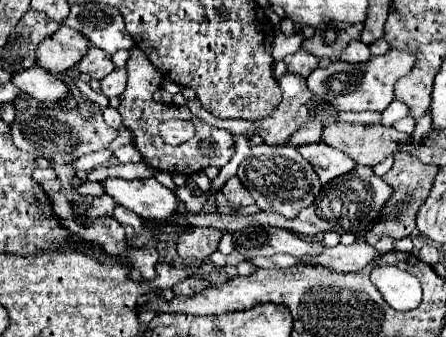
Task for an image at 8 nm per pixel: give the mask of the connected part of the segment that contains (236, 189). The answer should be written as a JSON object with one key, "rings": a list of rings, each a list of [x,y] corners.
{"rings":[[[231,177],[221,191],[229,199],[229,203],[235,205],[235,207],[245,207],[245,205],[251,205],[253,203],[251,193],[243,187],[243,183],[239,183],[237,177]]]}

